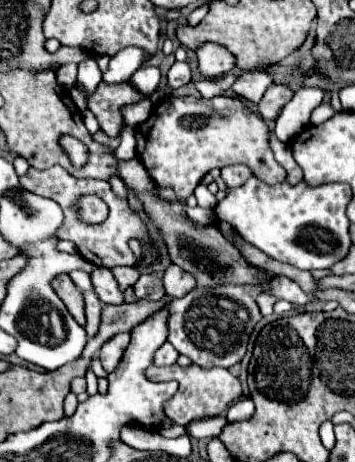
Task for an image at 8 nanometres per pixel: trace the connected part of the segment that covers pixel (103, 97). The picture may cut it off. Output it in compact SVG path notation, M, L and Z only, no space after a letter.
M99 83L97 91L89 99L89 109L97 117L101 129L109 137L117 137L123 127L123 119L121 119L119 109L123 105L135 103L139 99L141 99L141 93L131 83L119 83L119 85Z

